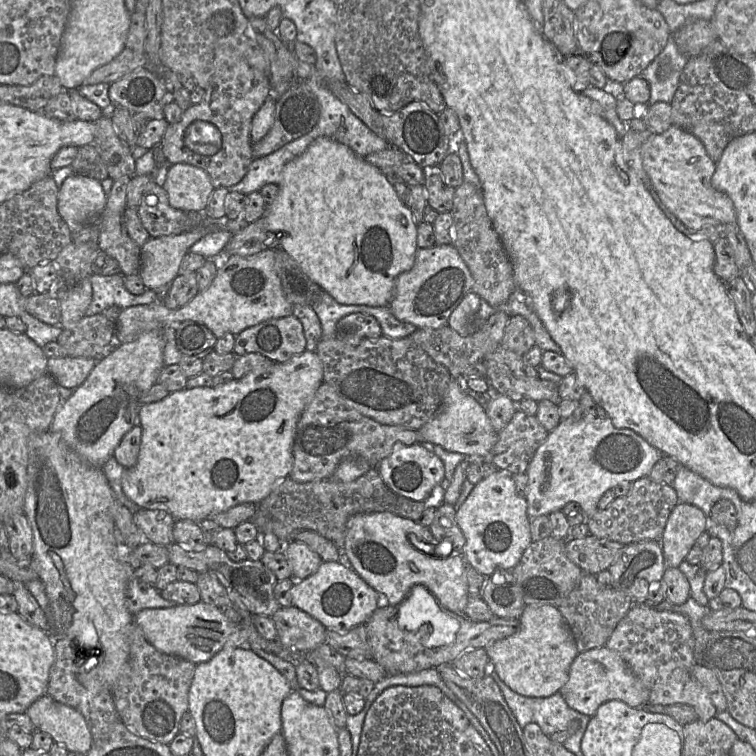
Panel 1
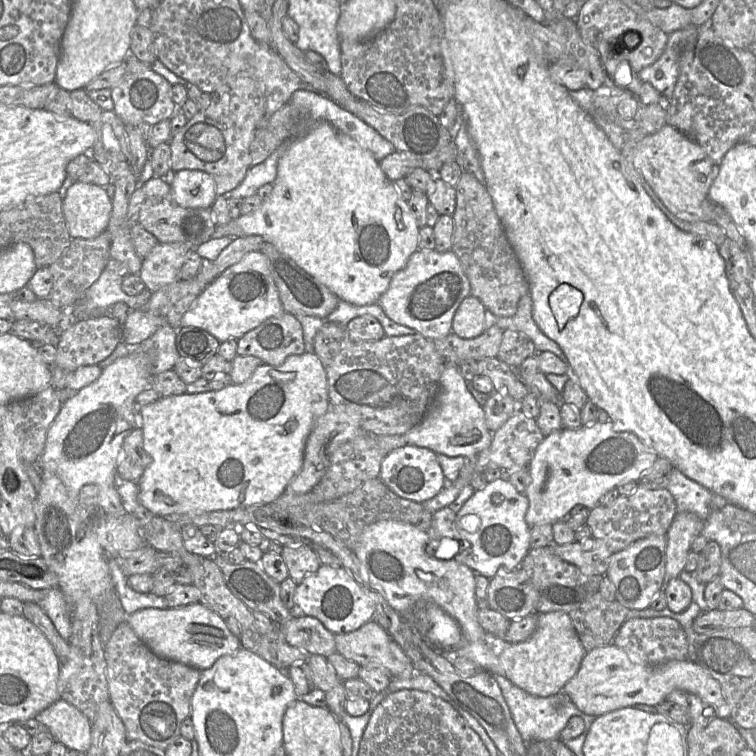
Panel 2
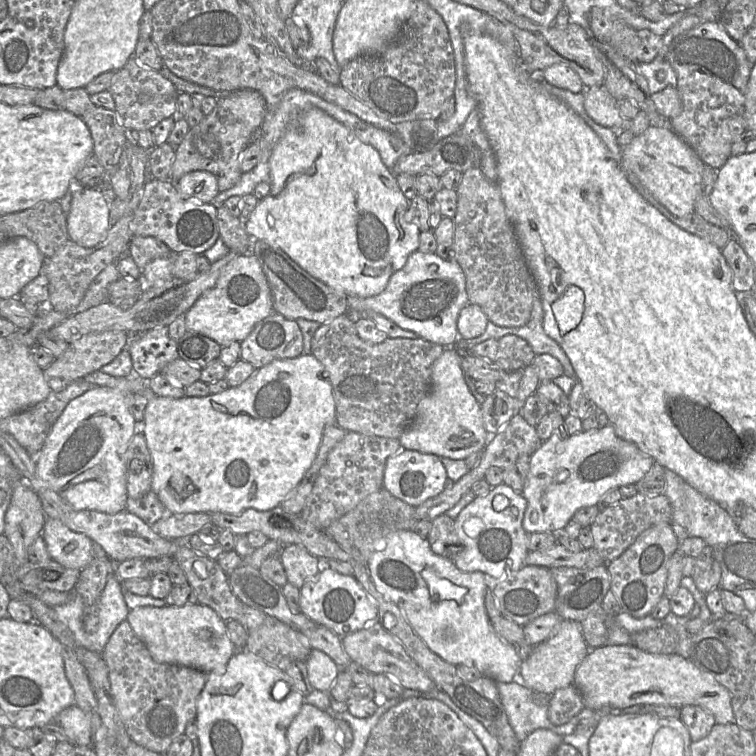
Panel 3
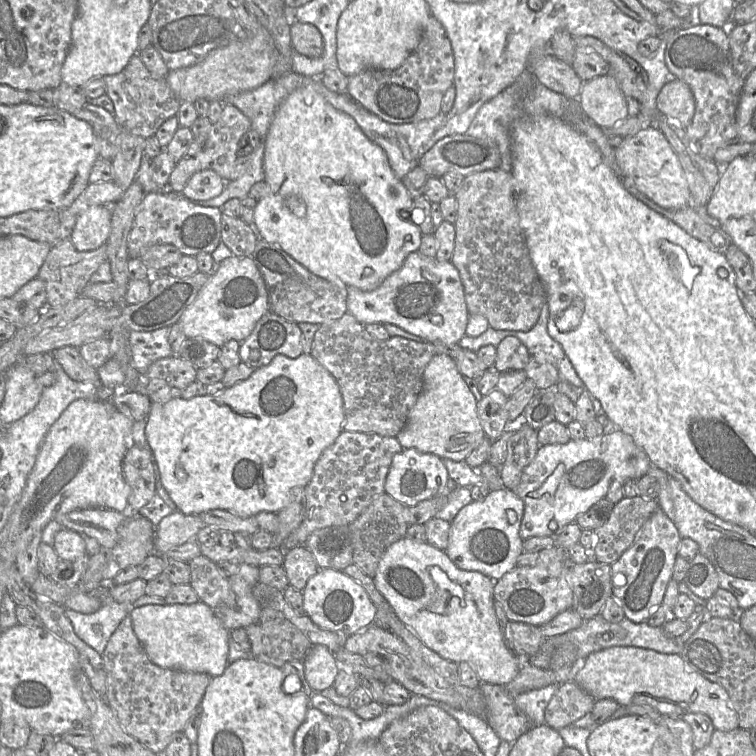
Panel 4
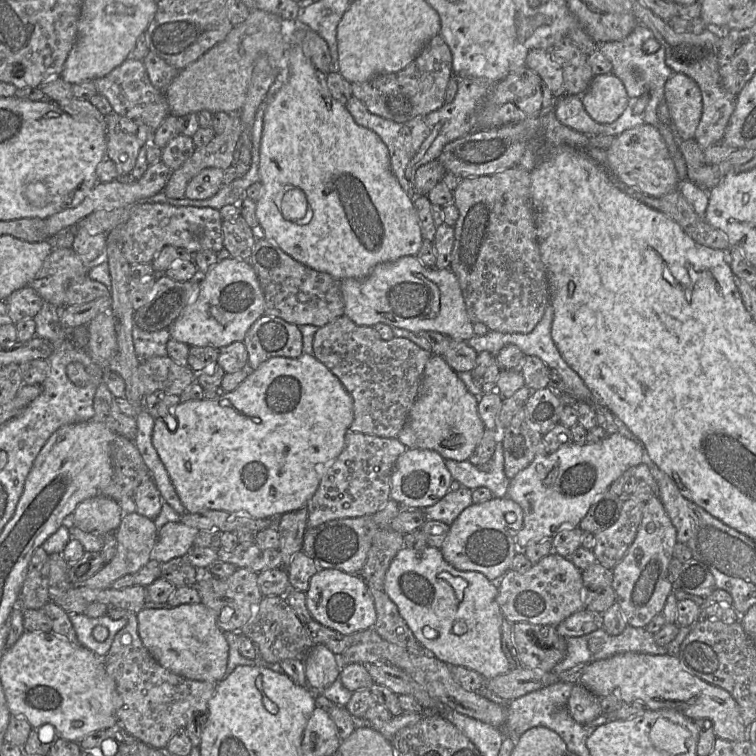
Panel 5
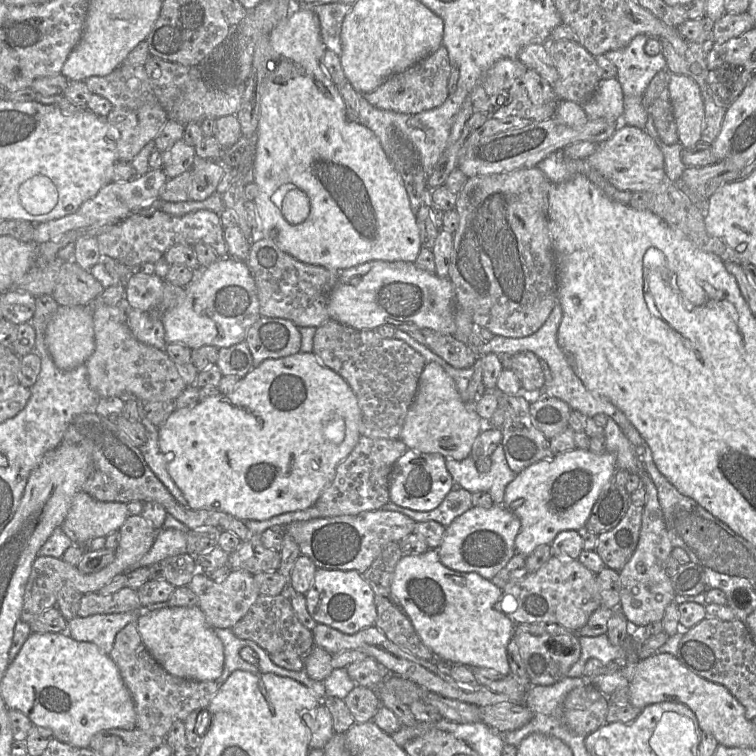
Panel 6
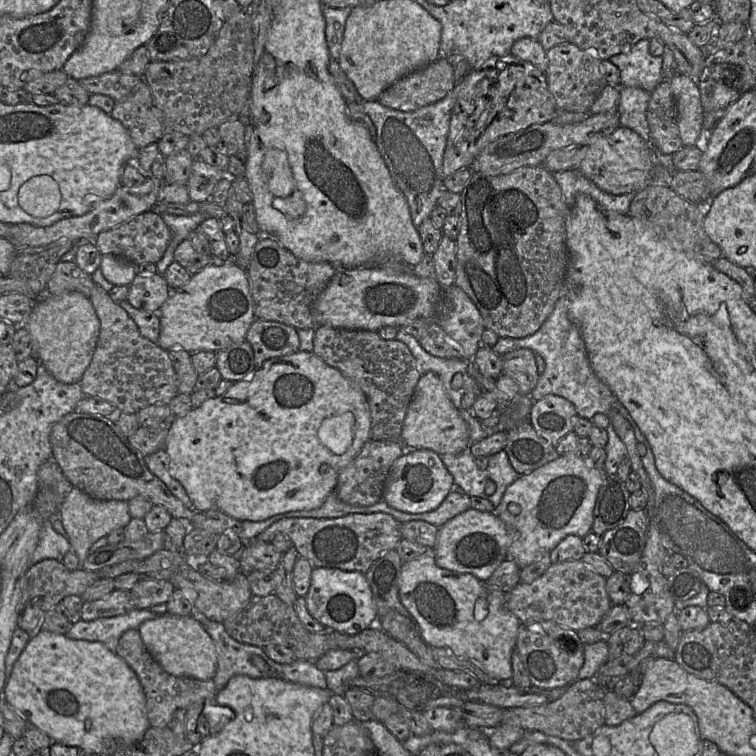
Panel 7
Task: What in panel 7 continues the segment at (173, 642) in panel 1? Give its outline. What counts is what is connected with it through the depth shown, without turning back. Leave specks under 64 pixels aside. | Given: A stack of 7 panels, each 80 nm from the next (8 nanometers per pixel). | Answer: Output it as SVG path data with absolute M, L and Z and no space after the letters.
M167 612L144 621L138 630L148 652L170 675L198 680L213 679L217 670L215 645L202 624L192 614L178 616Z

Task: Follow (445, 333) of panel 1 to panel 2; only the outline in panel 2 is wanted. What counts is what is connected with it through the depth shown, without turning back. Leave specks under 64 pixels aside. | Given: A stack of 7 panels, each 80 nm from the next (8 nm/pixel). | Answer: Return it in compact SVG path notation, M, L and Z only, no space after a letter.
M493 325L472 339L463 339L451 332L433 342L446 362L459 365L467 360L479 361L484 358L497 357L503 333L504 330Z

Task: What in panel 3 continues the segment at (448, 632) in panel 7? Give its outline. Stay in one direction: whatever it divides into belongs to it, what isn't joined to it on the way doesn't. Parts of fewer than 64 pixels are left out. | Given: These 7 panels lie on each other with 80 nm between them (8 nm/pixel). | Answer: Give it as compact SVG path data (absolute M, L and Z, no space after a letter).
M397 530L378 543L366 567L376 590L394 603L430 650L453 665L466 664L495 682L510 683L518 679L522 659L515 647L501 639L494 630L485 608L486 576L483 572L464 572L447 556L435 554L427 538L412 530Z

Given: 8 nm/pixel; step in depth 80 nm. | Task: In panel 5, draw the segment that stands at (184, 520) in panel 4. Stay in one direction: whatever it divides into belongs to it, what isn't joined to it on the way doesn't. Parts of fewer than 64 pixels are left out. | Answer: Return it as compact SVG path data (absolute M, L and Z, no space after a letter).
M181 521L166 523L158 530L150 560L165 563L175 557L185 556L194 546L198 531Z

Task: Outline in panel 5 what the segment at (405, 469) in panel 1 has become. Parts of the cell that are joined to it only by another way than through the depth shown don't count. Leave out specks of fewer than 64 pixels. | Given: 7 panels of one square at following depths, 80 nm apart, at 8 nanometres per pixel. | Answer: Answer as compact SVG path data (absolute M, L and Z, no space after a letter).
M406 449L396 461L392 476L390 498L402 508L426 508L434 505L449 491L452 476L445 459L436 451Z

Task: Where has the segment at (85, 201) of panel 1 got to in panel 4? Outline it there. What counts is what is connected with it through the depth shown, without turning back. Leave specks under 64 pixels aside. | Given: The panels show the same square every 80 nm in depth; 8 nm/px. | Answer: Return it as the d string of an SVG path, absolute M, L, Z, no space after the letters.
M93 205L77 216L69 239L78 251L92 251L107 242L110 229L110 206Z

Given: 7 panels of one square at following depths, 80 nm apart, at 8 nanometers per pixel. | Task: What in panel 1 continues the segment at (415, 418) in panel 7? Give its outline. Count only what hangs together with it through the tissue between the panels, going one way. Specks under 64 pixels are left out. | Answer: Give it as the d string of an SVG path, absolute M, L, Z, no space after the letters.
M453 379L449 383L435 415L417 430L417 443L439 445L466 457L488 455L497 440L498 432L493 428L486 410L468 395L462 379Z

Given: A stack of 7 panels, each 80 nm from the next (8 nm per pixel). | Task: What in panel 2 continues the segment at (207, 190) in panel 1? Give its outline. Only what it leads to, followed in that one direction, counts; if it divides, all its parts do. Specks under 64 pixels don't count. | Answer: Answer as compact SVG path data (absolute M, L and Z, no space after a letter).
M199 170L175 172L170 186L174 200L184 208L210 209L217 197L214 178Z

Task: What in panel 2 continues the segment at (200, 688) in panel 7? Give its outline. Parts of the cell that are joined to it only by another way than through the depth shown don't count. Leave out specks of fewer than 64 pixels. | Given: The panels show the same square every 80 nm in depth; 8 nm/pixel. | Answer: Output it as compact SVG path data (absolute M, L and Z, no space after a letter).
M128 621L122 622L113 632L111 638L105 645L105 657L107 662L107 679L109 685L110 701L112 702L116 712L123 721L127 734L134 740L141 741L145 744L166 750L167 747L181 735L181 725L183 721L191 716L191 699L199 682L201 671L198 668L161 658L157 656L152 650L136 635L133 628Z

